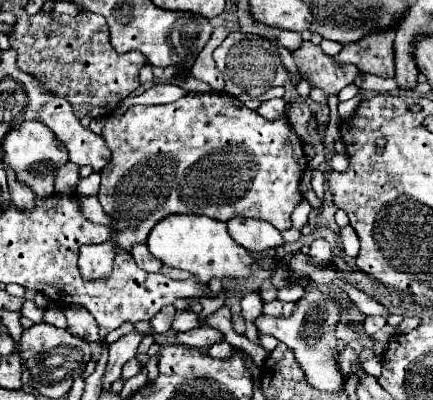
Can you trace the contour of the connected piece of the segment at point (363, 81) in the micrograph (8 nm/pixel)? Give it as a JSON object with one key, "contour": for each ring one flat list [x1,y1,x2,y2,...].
{"contour":[[360,74,354,81,359,89,376,91,380,93,390,92,398,89,398,83,394,78,383,79,370,74]]}

